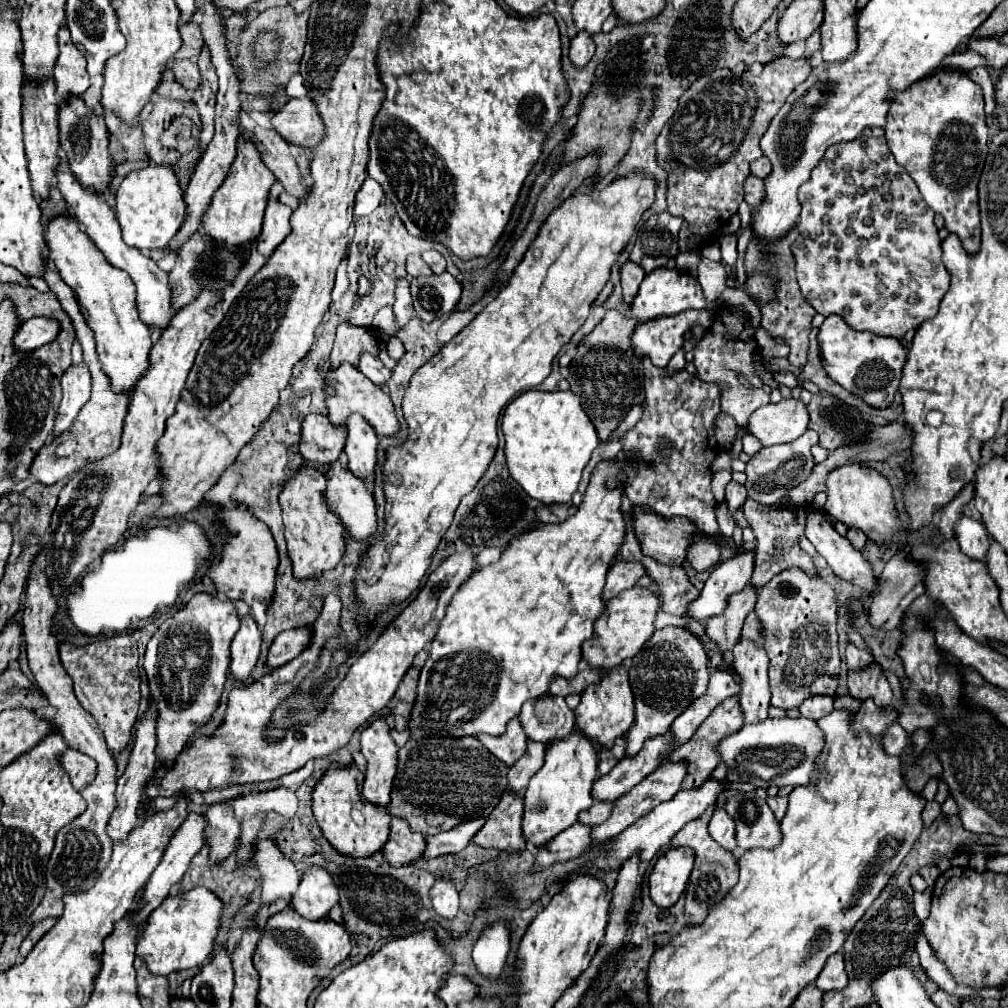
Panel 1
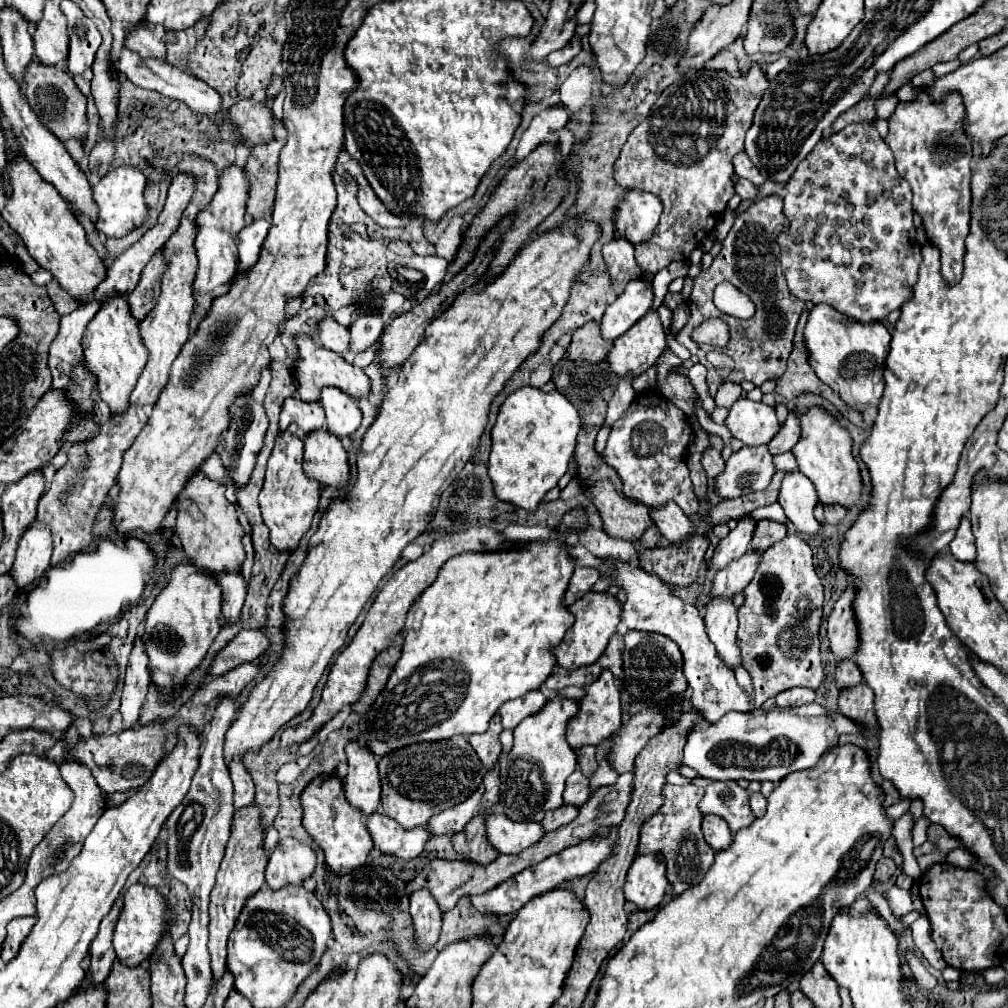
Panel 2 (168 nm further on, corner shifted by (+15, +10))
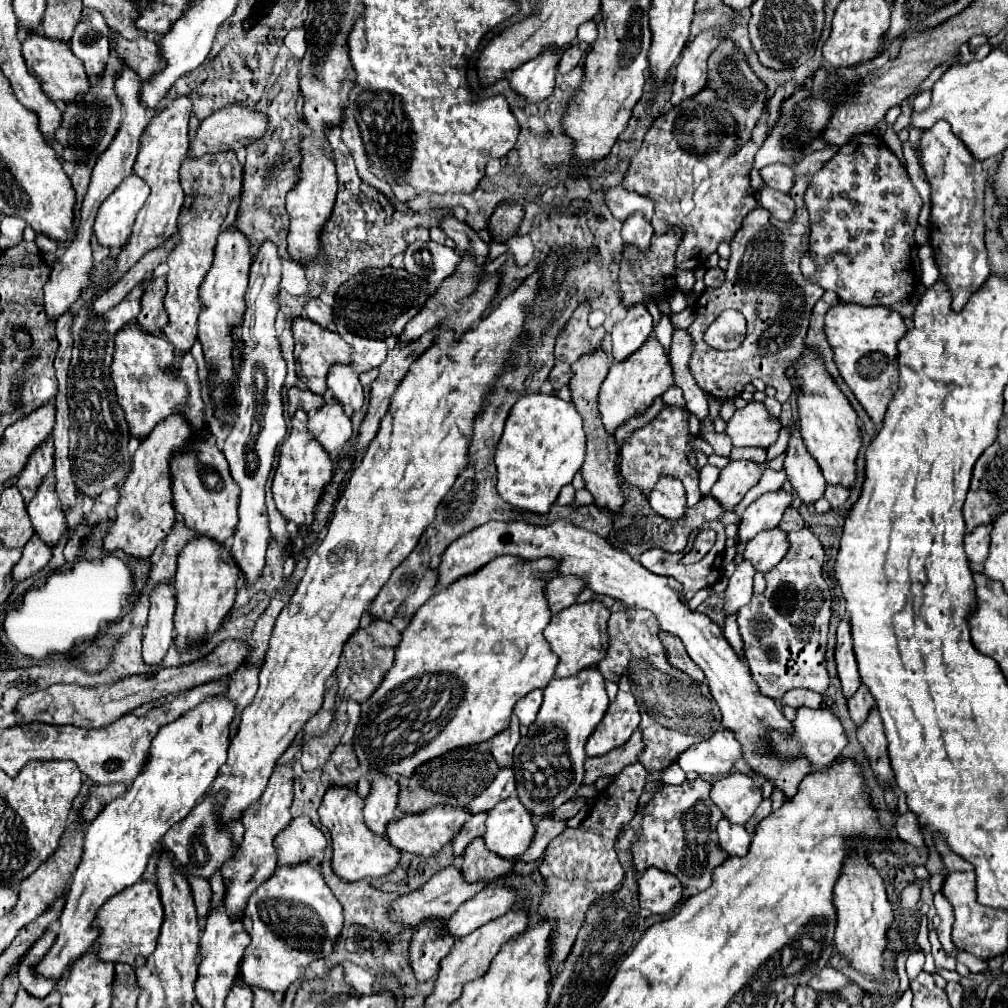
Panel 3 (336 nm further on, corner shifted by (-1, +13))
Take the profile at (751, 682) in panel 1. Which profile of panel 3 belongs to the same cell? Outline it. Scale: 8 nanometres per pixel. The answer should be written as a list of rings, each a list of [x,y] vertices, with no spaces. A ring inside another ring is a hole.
[[[742,561],[736,567],[736,571],[730,577],[728,587],[726,587],[726,603],[724,603],[726,615],[738,613],[752,599],[752,577],[754,577],[754,573],[756,571],[746,561]]]

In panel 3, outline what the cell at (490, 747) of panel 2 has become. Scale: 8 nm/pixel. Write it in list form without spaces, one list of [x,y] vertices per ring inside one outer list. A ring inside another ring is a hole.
[[[512,715],[510,727],[490,739],[490,751],[492,751],[492,755],[500,767],[512,767],[512,751],[520,741],[518,725],[520,725],[518,717]]]

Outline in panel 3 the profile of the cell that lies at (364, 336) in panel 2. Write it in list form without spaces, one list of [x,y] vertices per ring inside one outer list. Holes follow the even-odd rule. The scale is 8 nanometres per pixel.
[[[356,337],[352,343],[352,349],[356,353],[356,371],[364,373],[372,367],[378,367],[388,351],[386,339],[374,339],[374,337]]]

